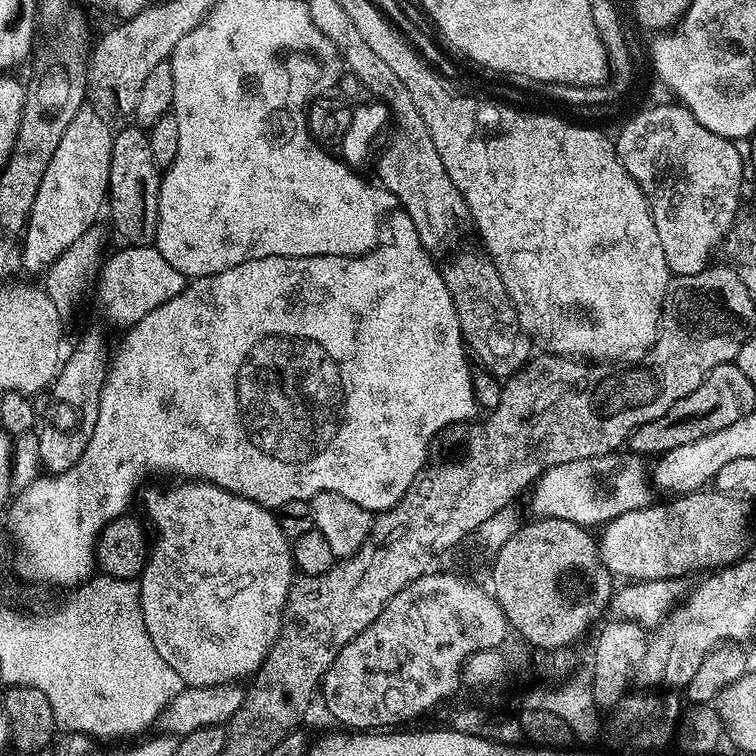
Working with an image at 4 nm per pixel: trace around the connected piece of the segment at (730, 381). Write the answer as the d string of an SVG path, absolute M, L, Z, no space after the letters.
M733 362L714 366L710 374L698 386L698 390L690 390L686 398L678 398L662 418L654 418L654 422L646 422L634 434L636 448L640 452L656 452L662 454L696 440L706 439L718 431L727 431L734 422L738 422L740 417L745 415L744 399L754 392L753 385L738 370L738 366Z

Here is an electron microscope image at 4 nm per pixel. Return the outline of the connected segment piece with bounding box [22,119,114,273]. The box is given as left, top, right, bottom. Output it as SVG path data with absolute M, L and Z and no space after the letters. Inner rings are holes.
M103 119L90 125L90 130L69 130L61 138L57 152L49 162L41 184L38 186L37 196L33 200L36 212L31 209L28 217L32 220L32 232L22 233L22 248L24 244L24 268L28 272L40 272L51 268L53 262L64 251L81 239L84 232L92 224L96 215L101 215L106 202L100 198L100 188L108 188L108 175L110 174L110 158L112 157L113 129L108 129Z

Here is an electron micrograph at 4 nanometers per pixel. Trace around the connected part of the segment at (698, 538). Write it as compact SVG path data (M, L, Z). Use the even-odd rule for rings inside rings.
M701 490L669 499L669 504L649 503L638 509L624 511L603 525L604 533L598 536L600 560L613 577L625 576L625 581L674 580L684 578L695 568L704 568L727 555L736 558L741 555L740 538L744 534L744 504L739 495L728 495L715 490Z

